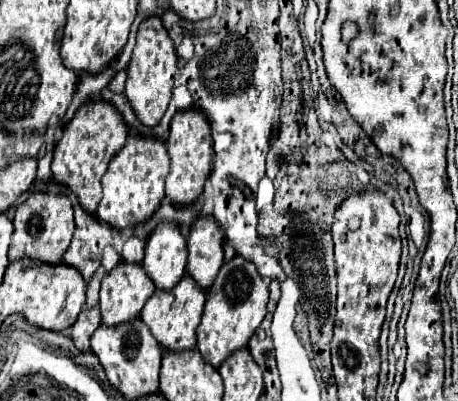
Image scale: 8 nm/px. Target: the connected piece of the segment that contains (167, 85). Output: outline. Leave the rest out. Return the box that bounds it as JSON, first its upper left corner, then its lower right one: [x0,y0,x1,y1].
[124,16,178,126]

